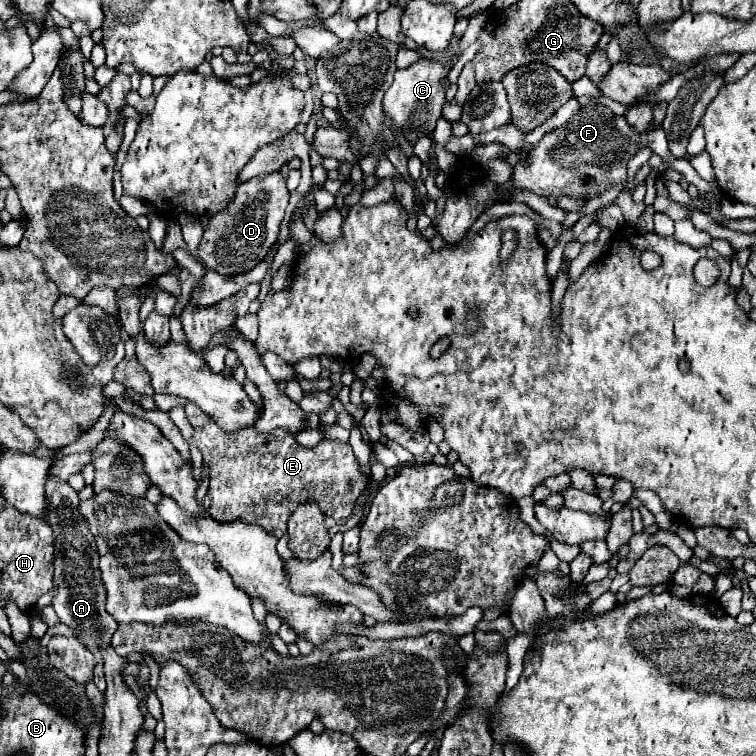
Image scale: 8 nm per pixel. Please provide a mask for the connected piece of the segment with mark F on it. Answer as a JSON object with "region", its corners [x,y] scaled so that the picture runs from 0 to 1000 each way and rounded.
{"region":[[[779,138],[769,143],[758,156],[718,180],[718,185],[702,198],[697,209],[697,220],[687,214],[681,220],[681,235],[679,243],[668,243],[671,254],[687,251],[702,251],[710,259],[755,259],[755,262],[784,262],[798,257],[811,243],[821,243],[829,235],[829,214],[840,201],[848,196],[858,196],[866,204],[876,208],[886,224],[901,229],[911,243],[917,243],[925,253],[925,259],[940,258],[952,266],[956,254],[947,241],[935,241],[914,220],[909,209],[894,210],[884,196],[880,175],[874,169],[856,172],[851,177],[843,177],[824,153],[813,153],[803,140],[798,138]]]}

